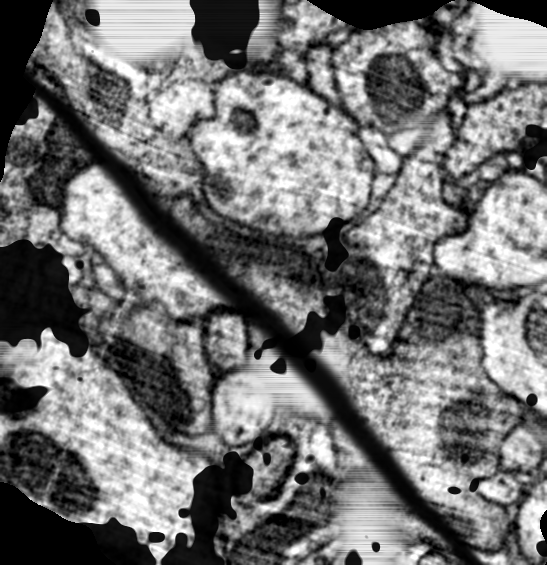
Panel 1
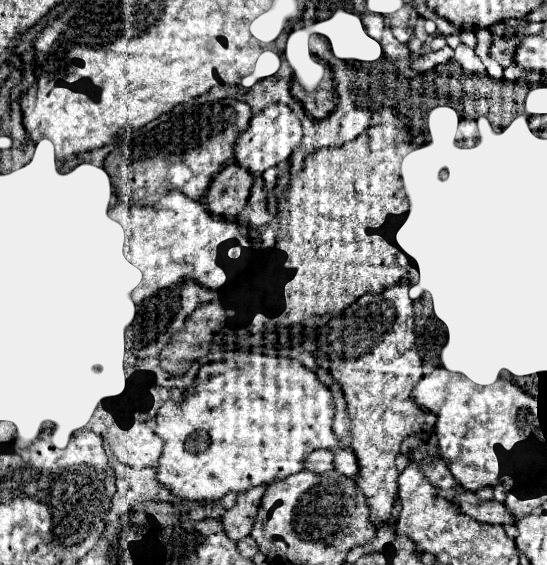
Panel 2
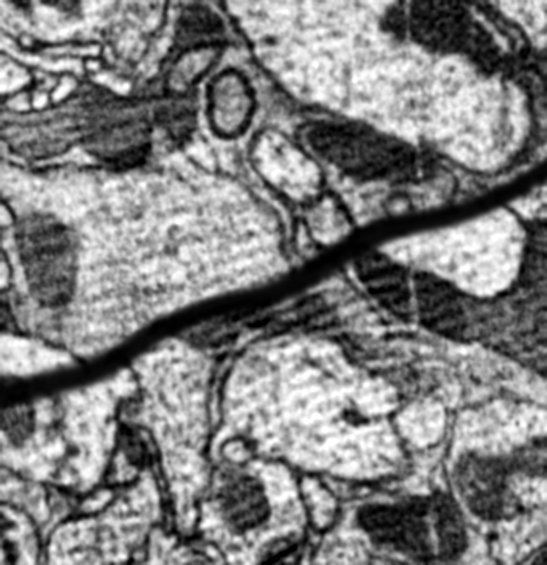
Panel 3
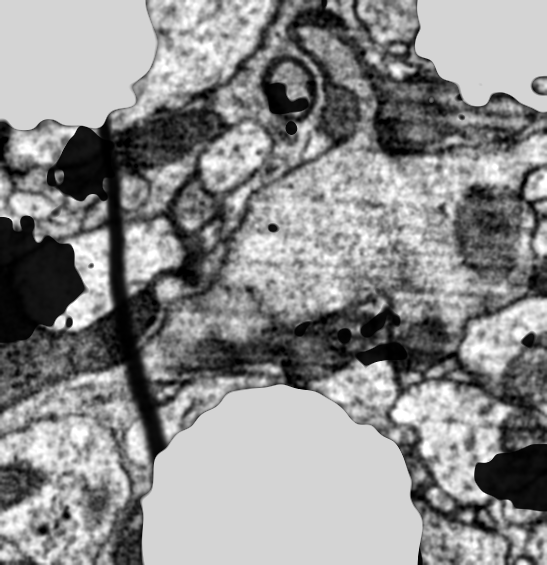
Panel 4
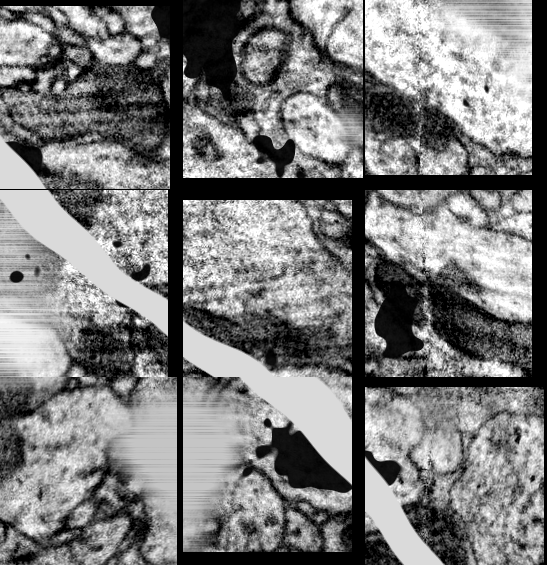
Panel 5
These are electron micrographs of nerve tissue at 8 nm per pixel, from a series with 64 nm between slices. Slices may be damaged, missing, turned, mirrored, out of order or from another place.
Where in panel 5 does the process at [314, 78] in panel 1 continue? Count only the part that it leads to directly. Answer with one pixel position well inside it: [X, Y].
[302, 533]

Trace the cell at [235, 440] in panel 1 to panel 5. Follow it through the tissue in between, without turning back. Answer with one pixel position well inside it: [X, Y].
[315, 130]

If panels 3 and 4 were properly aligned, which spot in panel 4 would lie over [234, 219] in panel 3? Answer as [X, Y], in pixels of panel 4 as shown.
[300, 200]

